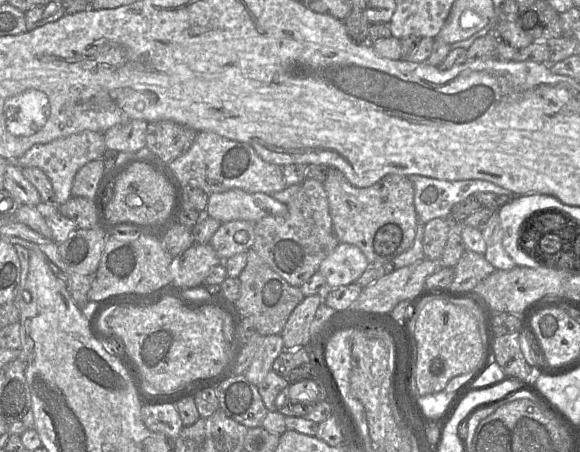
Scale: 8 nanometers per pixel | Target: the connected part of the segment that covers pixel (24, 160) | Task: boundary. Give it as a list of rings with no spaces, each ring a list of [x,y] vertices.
[[[83,130],[65,137],[57,138],[49,143],[35,144],[16,160],[21,168],[37,167],[45,172],[52,183],[58,205],[72,197],[72,185],[77,171],[90,161],[102,159],[106,152],[104,132]]]

